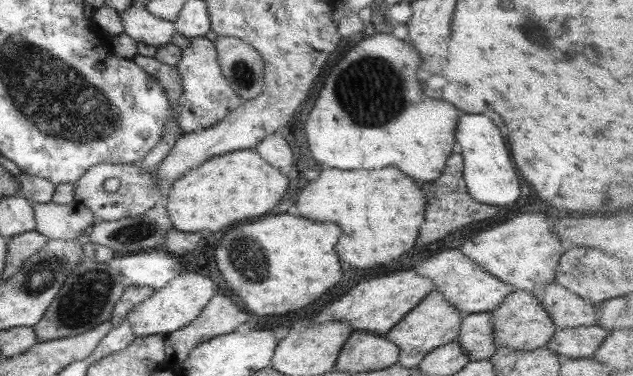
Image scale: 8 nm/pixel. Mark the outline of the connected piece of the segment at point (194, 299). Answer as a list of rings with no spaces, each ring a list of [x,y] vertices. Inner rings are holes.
[[[184,272],[169,280],[161,289],[155,290],[146,300],[132,307],[126,315],[126,320],[136,337],[167,335],[192,322],[216,293],[216,285],[206,274]]]

